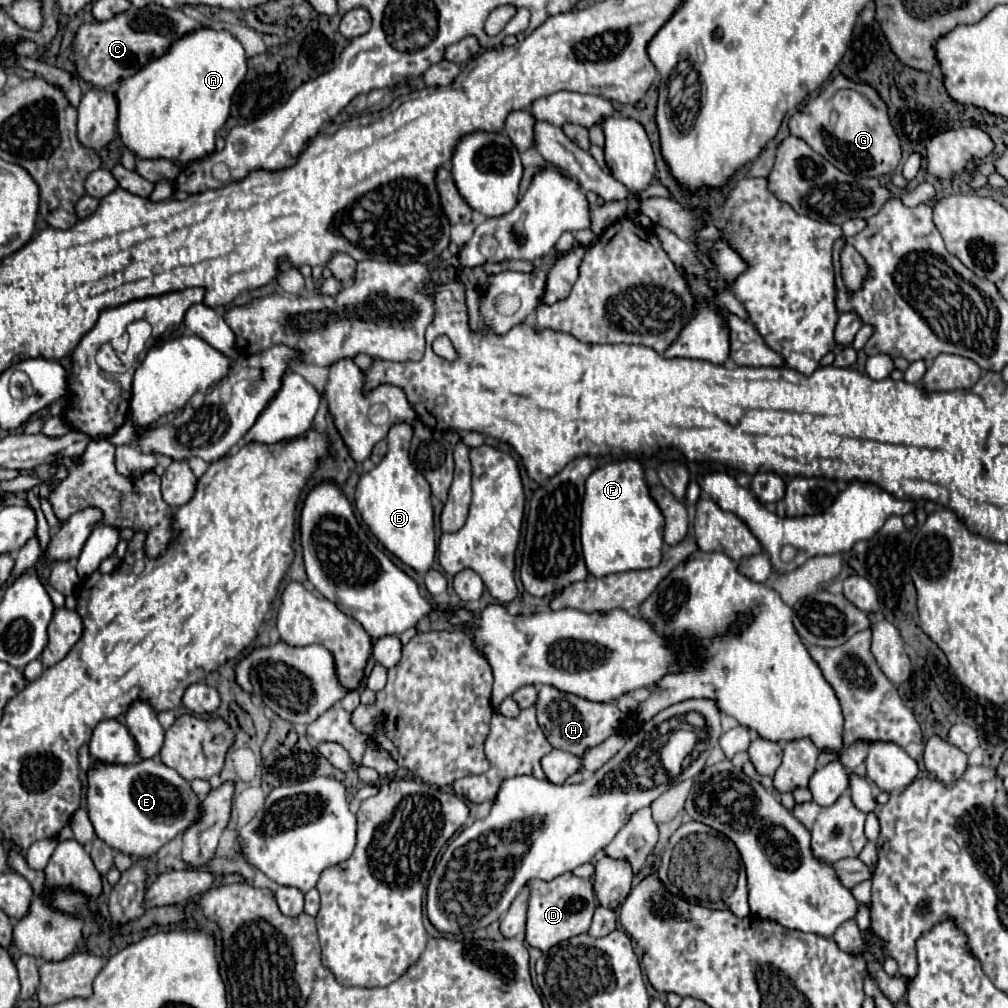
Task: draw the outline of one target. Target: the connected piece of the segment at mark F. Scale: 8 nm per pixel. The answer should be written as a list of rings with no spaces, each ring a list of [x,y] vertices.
[[[615,461],[589,475],[581,513],[581,543],[591,575],[605,577],[611,573],[659,565],[663,549],[663,525],[663,515],[649,495],[645,473],[639,461]]]

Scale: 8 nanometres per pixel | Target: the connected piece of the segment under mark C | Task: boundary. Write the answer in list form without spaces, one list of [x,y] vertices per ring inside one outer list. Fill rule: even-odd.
[[[147,5],[145,9],[129,9],[105,23],[81,25],[73,43],[73,63],[77,73],[93,87],[115,89],[123,79],[135,75],[153,59],[159,59],[181,37],[205,27],[201,21],[187,17],[179,9],[165,9],[161,5]]]

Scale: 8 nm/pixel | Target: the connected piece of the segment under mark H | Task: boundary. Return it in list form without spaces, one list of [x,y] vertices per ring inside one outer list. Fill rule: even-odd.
[[[543,685],[537,699],[537,721],[555,749],[583,757],[587,749],[597,747],[607,737],[621,731],[625,727],[627,715],[621,713],[615,703],[593,703],[571,693],[561,693],[551,685]]]

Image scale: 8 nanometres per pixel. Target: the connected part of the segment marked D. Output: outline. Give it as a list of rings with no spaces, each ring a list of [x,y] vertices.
[[[563,873],[551,881],[533,879],[529,909],[527,909],[525,941],[535,949],[547,951],[559,941],[567,941],[575,935],[587,933],[593,911],[595,911],[595,893],[593,893],[593,885],[589,879],[575,877],[573,873]]]

